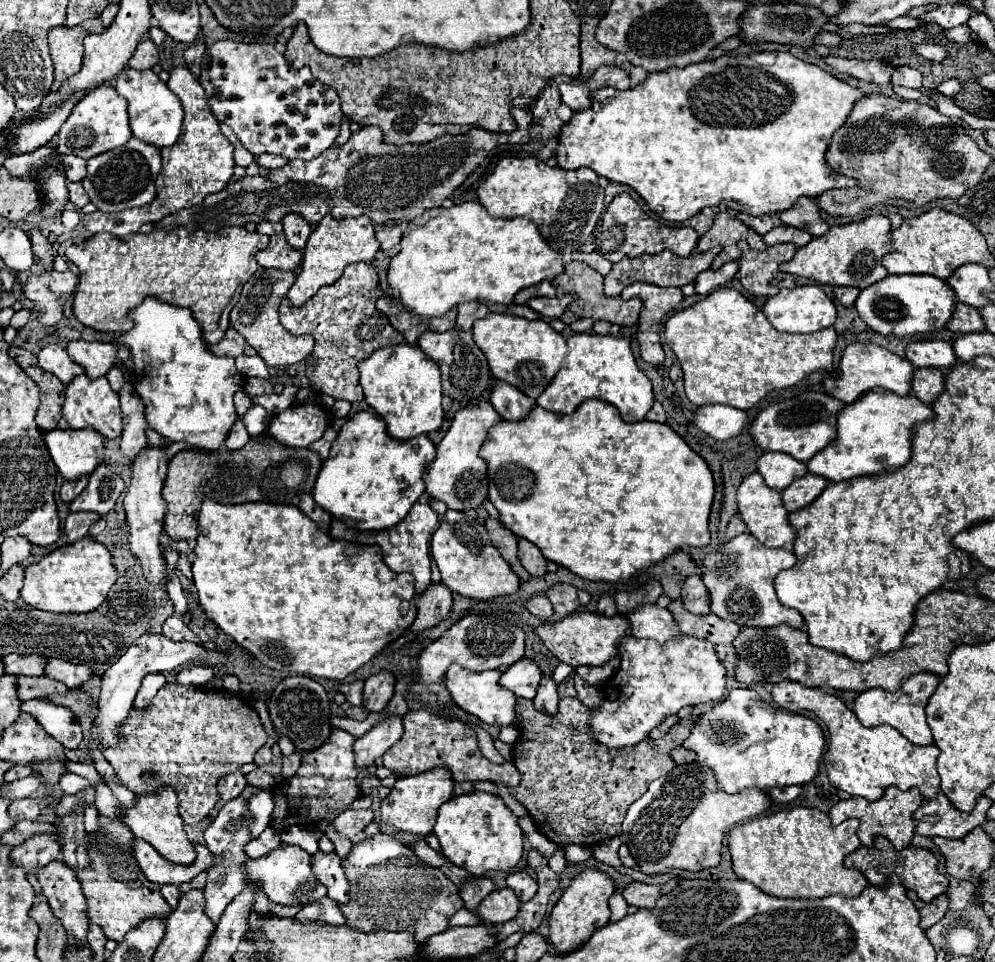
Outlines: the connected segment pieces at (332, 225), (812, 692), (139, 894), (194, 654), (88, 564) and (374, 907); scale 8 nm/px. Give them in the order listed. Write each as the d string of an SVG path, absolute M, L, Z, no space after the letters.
M330 213L316 225L316 229L312 231L306 247L304 247L304 261L302 261L302 269L296 277L296 283L292 285L292 289L288 291L288 301L292 305L304 305L320 287L324 285L332 285L340 279L342 271L346 265L350 263L358 263L358 261L366 261L372 263L374 255L378 253L380 243L376 241L374 235L374 223L366 217L344 217L340 221L336 221Z
M782 681L772 687L772 697L774 703L786 711L800 711L804 707L806 711L812 711L816 717L820 717L826 723L830 737L828 737L828 751L824 753L822 761L830 783L836 789L864 797L868 801L880 799L886 787L890 785L898 785L898 789L902 791L916 787L920 789L924 799L932 799L940 791L938 787L940 777L936 771L936 759L940 749L936 749L936 745L918 747L888 725L864 727L836 695L824 693L822 689L804 687L794 681L790 683Z
M98 815L98 823L100 829L96 833L86 833L90 865L86 869L78 869L76 875L86 897L88 919L96 923L108 939L120 943L124 935L138 925L138 921L144 921L146 917L164 919L170 913L170 905L164 901L160 887L148 881L142 869L138 867L132 853L132 831L122 821L112 821L104 815Z
M146 633L142 637L138 637L128 651L118 659L118 663L114 663L104 675L102 675L102 693L100 693L100 711L98 717L94 721L92 727L92 737L98 741L100 747L104 745L116 745L116 741L120 739L118 731L120 725L126 717L126 713L130 713L134 697L138 693L138 685L142 681L142 677L150 671L172 671L178 665L186 663L186 661L204 661L210 665L218 665L218 663L226 663L226 657L218 651L208 651L196 643L186 643L186 641L170 641L164 635L154 635L154 633Z
M82 537L76 543L58 547L56 551L32 563L24 571L20 597L34 609L52 613L90 613L100 607L106 593L116 583L116 569L108 549L92 537Z
M378 833L356 843L342 861L342 869L350 883L350 901L340 909L346 923L360 931L414 929L416 941L424 943L428 937L442 933L448 927L448 919L464 907L458 887L440 869L424 865L394 835Z

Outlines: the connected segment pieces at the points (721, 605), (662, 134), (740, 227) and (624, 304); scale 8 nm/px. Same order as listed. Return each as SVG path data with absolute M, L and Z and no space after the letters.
M742 533L720 545L716 553L704 555L710 561L706 571L700 575L710 593L710 611L722 619L730 619L740 627L776 627L788 623L792 627L804 627L804 621L796 609L780 605L774 589L774 579L780 571L796 565L792 549L770 549L760 545L750 533Z
M758 53L758 55L724 55L720 59L712 59L712 61L702 61L702 63L692 63L684 69L664 69L664 71L654 71L646 77L646 81L638 83L632 89L620 91L614 87L602 87L596 89L590 95L592 105L584 111L576 111L572 115L572 119L568 123L562 125L562 131L558 135L558 147L556 147L556 165L560 169L578 169L578 167L590 167L594 169L598 175L606 177L608 181L614 183L622 183L632 187L648 205L650 211L654 211L658 217L666 219L666 221L676 221L682 223L690 217L694 217L700 209L708 207L708 205L722 205L726 209L734 209L734 211L744 211L750 215L766 215L766 213L780 213L790 209L798 197L808 195L808 197L816 197L824 191L836 189L836 187L852 187L856 181L850 177L840 177L836 173L832 173L832 169L828 169L826 161L824 161L824 153L828 149L828 141L832 139L832 133L846 121L848 113L852 111L852 105L862 97L864 93L856 87L846 85L844 81L832 77L830 73L822 71L816 65L804 63L800 59L796 59L790 53Z
M720 211L710 231L704 237L700 237L698 251L708 251L710 247L722 247L722 253L712 263L712 269L720 269L720 265L740 259L738 241L748 239L748 233L750 229L740 219L730 217L728 211Z
M570 261L566 265L566 271L562 275L558 275L556 279L552 279L552 285L558 287L564 293L572 295L572 303L570 303L570 311L576 317L590 317L594 321L604 319L616 325L636 325L638 323L638 315L642 309L642 301L640 299L628 299L624 301L622 297L606 297L602 291L602 281L604 277L594 271L592 267L588 267L586 263L578 263L578 261Z

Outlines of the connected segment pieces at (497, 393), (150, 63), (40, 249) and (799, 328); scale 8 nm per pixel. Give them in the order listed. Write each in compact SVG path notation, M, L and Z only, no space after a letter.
M504 381L494 383L492 393L490 393L490 403L500 413L500 417L508 419L508 421L522 419L524 415L528 415L528 411L534 405L534 401L530 397L524 397L522 391L518 391L516 387L512 387Z
M142 39L140 45L136 47L136 53L128 61L132 69L140 69L140 71L152 69L156 63L158 63L158 49L150 39Z
M34 227L30 229L30 241L32 241L32 247L34 247L34 257L44 265L44 269L52 269L52 245L50 241L42 235L42 229L40 227Z
M802 285L794 289L780 289L778 295L766 301L762 309L768 317L768 321L778 329L786 333L814 333L826 327L834 325L836 319L836 305L832 299L818 287L818 285Z

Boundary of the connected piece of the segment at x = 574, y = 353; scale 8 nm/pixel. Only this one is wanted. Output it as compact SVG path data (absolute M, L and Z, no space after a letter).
M586 332L572 335L568 339L568 355L560 371L546 391L536 399L536 405L554 413L572 413L582 401L592 397L614 405L626 423L642 421L650 411L654 403L652 383L638 369L628 339Z

